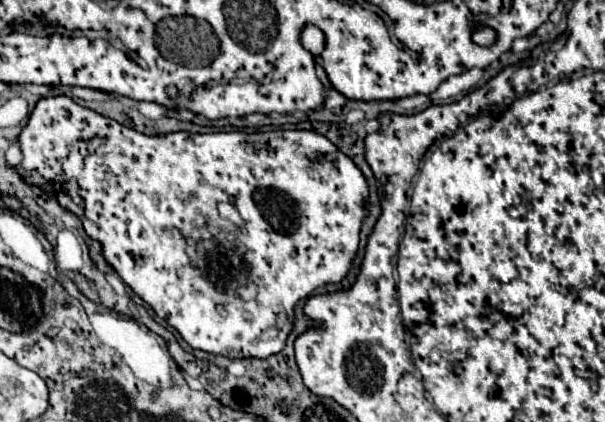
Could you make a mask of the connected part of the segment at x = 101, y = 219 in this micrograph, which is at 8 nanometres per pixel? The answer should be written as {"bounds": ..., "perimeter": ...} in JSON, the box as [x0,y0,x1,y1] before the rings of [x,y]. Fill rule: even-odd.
{"bounds":[18,95,368,357],"perimeter":[[[58,95],[58,97],[40,99],[36,103],[36,107],[30,115],[30,121],[22,129],[18,141],[20,141],[22,153],[24,153],[24,159],[18,165],[18,173],[28,183],[34,183],[34,185],[38,185],[46,191],[52,191],[62,207],[66,207],[68,211],[72,211],[76,217],[82,219],[86,233],[90,237],[102,241],[102,253],[104,253],[106,261],[156,311],[158,317],[162,317],[168,325],[172,325],[184,337],[184,341],[192,349],[202,349],[202,351],[208,351],[208,353],[220,353],[220,355],[226,355],[226,357],[268,357],[268,355],[274,355],[274,353],[284,349],[284,341],[290,333],[294,307],[296,307],[298,299],[308,297],[316,287],[322,287],[328,281],[340,283],[346,277],[346,273],[350,269],[350,261],[354,259],[356,249],[358,249],[358,233],[360,233],[362,219],[368,213],[366,211],[368,185],[366,185],[362,171],[334,143],[330,143],[324,135],[312,133],[308,130],[278,129],[277,131],[256,131],[253,133],[240,133],[240,131],[232,131],[232,133],[188,133],[188,131],[176,131],[176,133],[168,133],[168,135],[144,135],[144,133],[138,133],[130,127],[120,125],[114,119],[108,119],[108,117],[104,117],[104,115],[92,111],[92,109],[86,109],[86,107],[74,103],[66,95]],[[218,201],[230,201],[238,209],[242,221],[244,221],[246,235],[240,235],[240,239],[242,239],[242,243],[246,245],[248,251],[244,253],[242,261],[248,267],[248,281],[254,283],[254,287],[256,287],[256,297],[250,299],[250,301],[242,299],[238,293],[220,291],[208,277],[204,277],[204,273],[198,267],[192,265],[192,261],[186,253],[186,241],[184,241],[180,229],[186,223],[196,221],[198,217],[216,217],[214,211],[216,211]]]}

